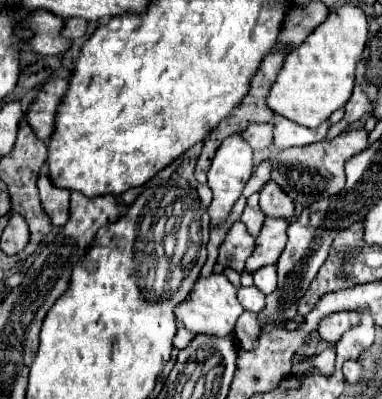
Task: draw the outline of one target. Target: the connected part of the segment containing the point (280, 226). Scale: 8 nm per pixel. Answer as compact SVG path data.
M266 217L260 235L256 237L256 249L248 259L246 271L256 271L264 265L274 265L280 259L286 245L288 225L290 223L282 217Z

